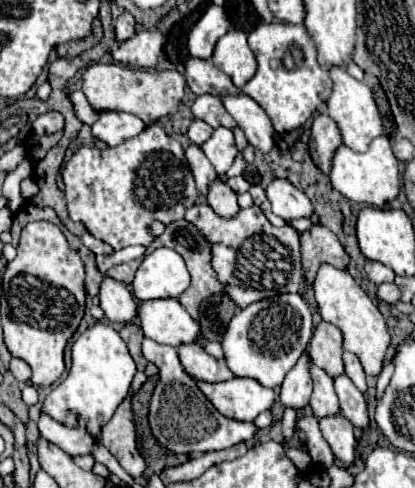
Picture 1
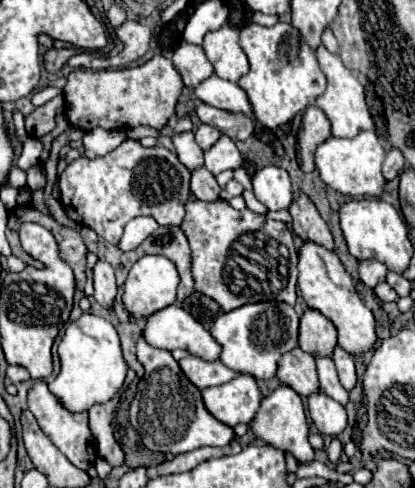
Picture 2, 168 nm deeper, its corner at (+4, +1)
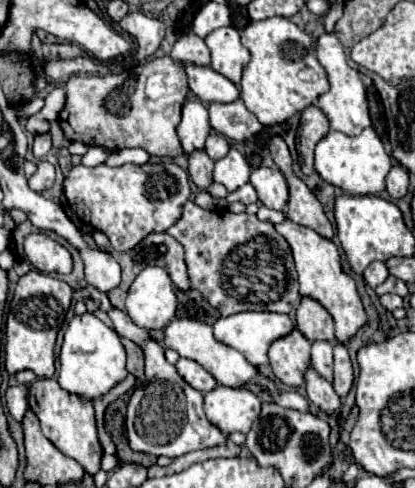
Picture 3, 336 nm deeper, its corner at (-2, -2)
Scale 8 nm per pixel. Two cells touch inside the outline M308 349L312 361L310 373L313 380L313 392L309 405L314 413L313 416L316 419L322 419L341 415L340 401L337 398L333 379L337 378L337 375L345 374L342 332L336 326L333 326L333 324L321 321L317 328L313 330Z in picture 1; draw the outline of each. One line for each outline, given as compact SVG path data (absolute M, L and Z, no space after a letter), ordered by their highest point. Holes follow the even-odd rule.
M321 321L313 330L309 342L309 353L312 364L322 368L330 378L345 374L343 362L343 335L339 328Z
M315 364L311 365L310 373L313 380L313 392L309 405L314 413L313 416L316 419L322 419L341 415L340 401L333 385L333 378Z

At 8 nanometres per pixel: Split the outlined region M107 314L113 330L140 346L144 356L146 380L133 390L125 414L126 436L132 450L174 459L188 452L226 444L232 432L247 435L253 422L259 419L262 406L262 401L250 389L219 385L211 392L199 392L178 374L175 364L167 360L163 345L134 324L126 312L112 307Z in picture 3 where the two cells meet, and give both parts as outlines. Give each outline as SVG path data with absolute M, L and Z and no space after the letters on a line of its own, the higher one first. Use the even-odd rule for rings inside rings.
M112 307L107 312L113 324L113 330L126 337L143 352L145 362L145 382L138 384L128 402L125 414L125 427L128 445L136 452L172 459L188 452L204 450L226 444L229 435L214 426L204 413L203 392L192 388L165 356L163 345L156 342L149 332L134 324L126 312Z
M219 385L203 396L203 409L208 420L227 435L232 432L247 435L253 422L259 419L262 401L250 389Z

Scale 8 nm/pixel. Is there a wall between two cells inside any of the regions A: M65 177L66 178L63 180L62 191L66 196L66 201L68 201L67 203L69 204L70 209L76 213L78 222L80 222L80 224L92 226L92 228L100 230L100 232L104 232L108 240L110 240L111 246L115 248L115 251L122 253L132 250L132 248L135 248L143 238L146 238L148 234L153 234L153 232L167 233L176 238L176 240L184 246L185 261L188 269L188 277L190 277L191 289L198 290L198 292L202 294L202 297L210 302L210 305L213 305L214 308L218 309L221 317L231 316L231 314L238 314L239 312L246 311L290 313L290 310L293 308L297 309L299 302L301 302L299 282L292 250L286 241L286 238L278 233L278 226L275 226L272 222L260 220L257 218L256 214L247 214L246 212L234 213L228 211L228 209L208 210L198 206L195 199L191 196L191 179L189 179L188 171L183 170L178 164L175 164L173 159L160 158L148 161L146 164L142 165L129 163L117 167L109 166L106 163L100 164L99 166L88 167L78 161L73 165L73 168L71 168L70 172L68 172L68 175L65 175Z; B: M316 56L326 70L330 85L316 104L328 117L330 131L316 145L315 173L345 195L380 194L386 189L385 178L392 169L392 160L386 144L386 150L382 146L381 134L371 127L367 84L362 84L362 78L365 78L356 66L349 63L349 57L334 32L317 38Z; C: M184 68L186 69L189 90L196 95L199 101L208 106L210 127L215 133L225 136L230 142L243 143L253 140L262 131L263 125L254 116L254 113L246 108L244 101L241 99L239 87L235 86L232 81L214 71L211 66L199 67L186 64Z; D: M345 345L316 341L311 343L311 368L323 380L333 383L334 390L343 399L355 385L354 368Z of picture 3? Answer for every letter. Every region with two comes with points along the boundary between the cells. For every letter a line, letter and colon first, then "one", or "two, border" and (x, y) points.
A: two, border (191, 198), (183, 205), (181, 216), (165, 232)
B: two, border (370, 127), (366, 127), (355, 135), (346, 135), (341, 131), (330, 130)
C: two, border (240, 99), (238, 98), (227, 103), (213, 101), (208, 106)
D: two, border (334, 344), (332, 346), (333, 382)

